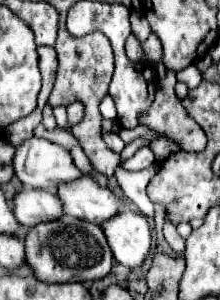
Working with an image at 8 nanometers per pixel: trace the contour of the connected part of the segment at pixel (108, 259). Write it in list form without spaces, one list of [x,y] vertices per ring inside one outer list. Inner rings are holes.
[[[61,215],[59,219],[37,223],[25,235],[25,261],[35,277],[43,283],[69,283],[69,281],[95,281],[105,277],[113,267],[113,253],[99,225]]]

